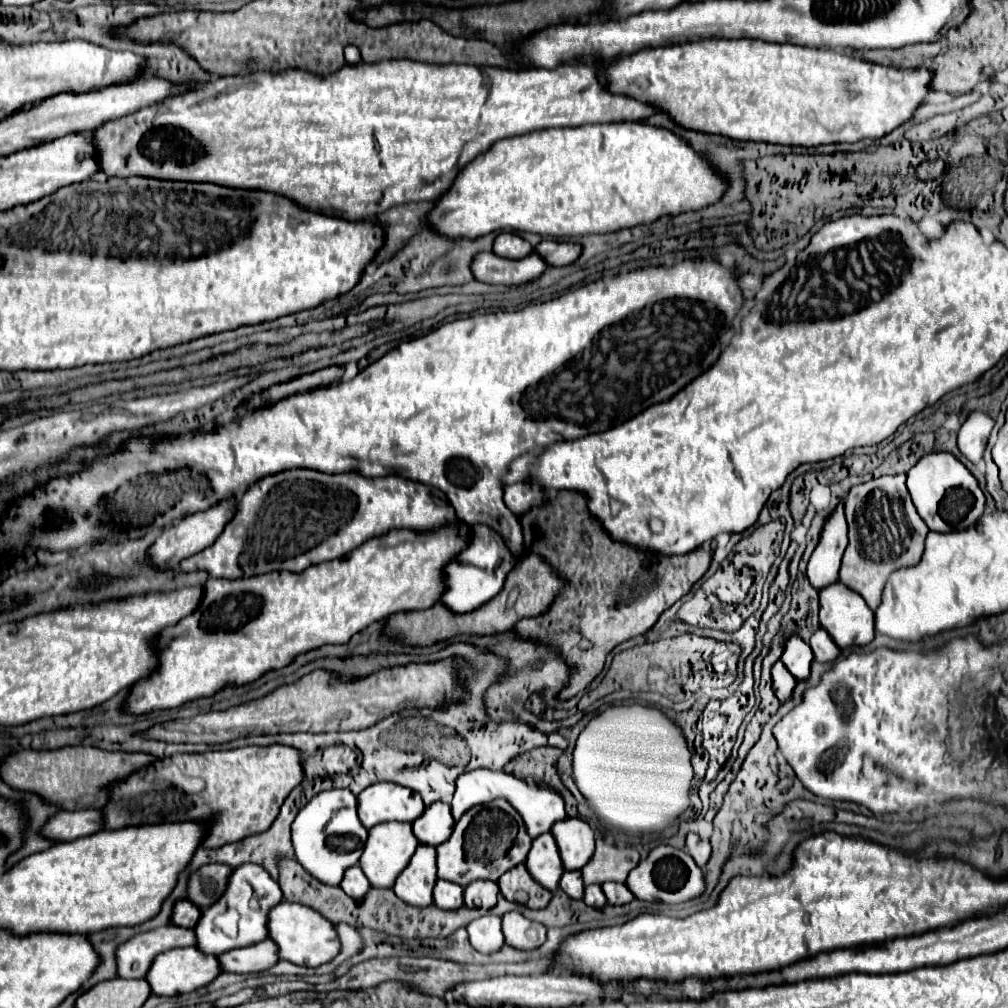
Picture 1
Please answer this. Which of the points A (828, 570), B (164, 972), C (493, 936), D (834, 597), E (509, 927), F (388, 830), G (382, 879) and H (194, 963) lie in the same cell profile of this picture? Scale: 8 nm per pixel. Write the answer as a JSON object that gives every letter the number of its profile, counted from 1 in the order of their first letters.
{"A":1,"B":2,"C":3,"D":4,"E":5,"F":6,"G":6,"H":2}

